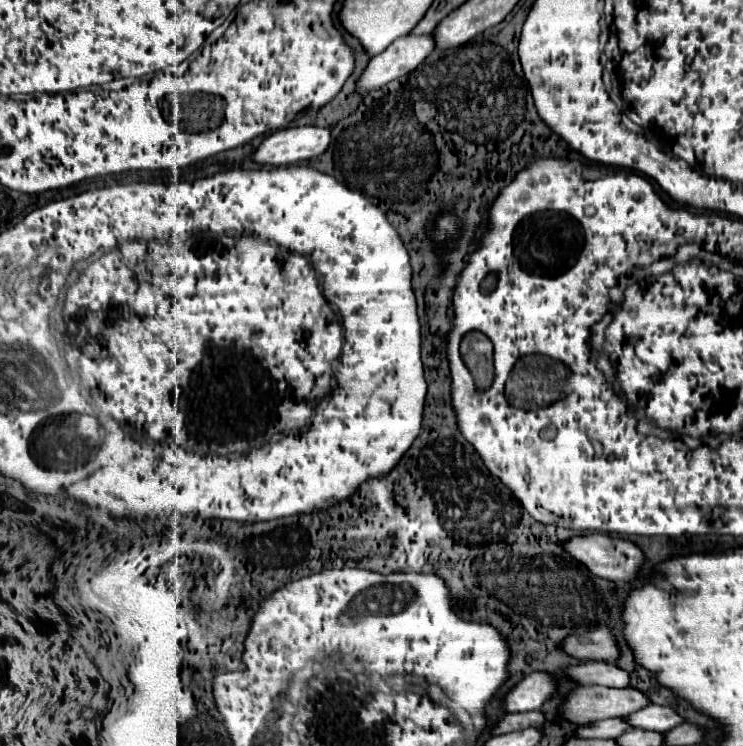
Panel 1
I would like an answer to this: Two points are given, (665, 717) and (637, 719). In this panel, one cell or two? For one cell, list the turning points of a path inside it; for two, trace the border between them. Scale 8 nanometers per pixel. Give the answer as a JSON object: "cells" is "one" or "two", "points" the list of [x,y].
{"cells":"one","points":[[653,720]]}

